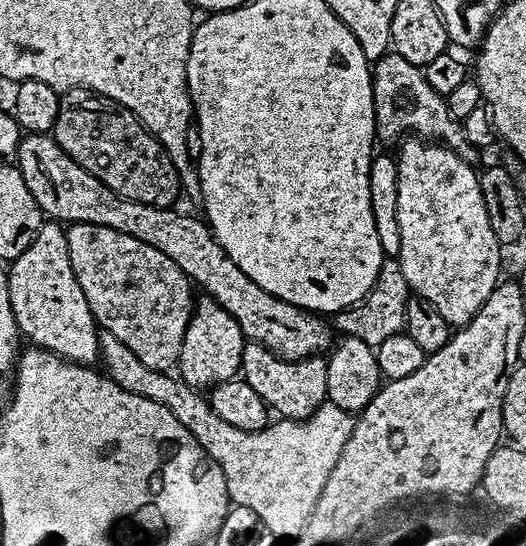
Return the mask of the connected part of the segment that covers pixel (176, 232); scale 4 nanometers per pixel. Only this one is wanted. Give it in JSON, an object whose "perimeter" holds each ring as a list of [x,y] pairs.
{"perimeter":[[[29,133],[20,136],[17,146],[17,167],[25,179],[25,187],[29,187],[29,195],[37,199],[39,210],[48,218],[71,225],[89,223],[97,227],[113,227],[113,231],[121,231],[121,235],[133,235],[133,239],[141,239],[141,243],[149,243],[149,247],[157,247],[161,255],[169,255],[169,259],[173,259],[173,263],[181,267],[183,274],[192,283],[198,288],[200,285],[207,292],[204,294],[210,300],[217,302],[225,311],[229,311],[241,327],[247,341],[265,346],[271,353],[277,354],[286,361],[300,361],[302,358],[318,356],[332,348],[333,329],[328,320],[310,310],[297,308],[285,299],[277,299],[277,295],[269,295],[269,291],[257,287],[257,283],[253,283],[253,279],[249,279],[249,275],[245,275],[245,271],[241,271],[241,267],[237,267],[237,263],[233,263],[229,255],[225,255],[225,251],[211,234],[211,226],[206,220],[199,218],[198,221],[197,218],[190,217],[187,213],[178,213],[178,208],[175,207],[126,201],[109,187],[105,187],[101,179],[89,175],[85,167],[73,163],[73,159],[69,159],[69,155],[65,155],[65,151],[56,143],[54,136],[45,133]]]}

